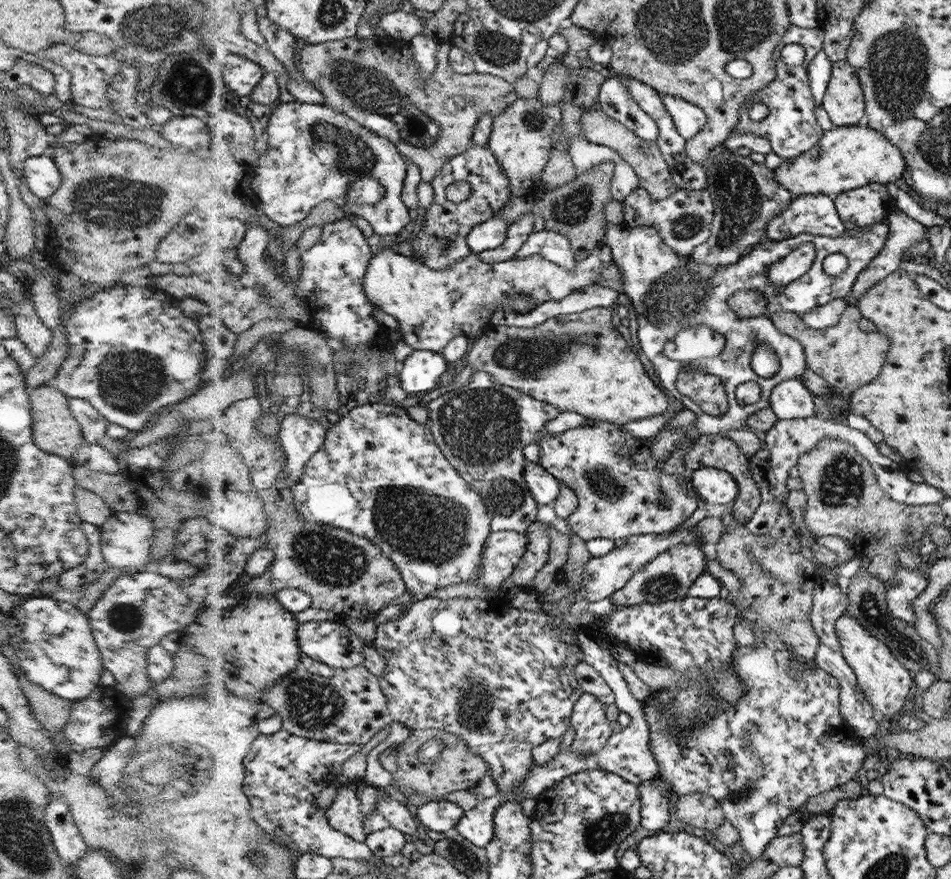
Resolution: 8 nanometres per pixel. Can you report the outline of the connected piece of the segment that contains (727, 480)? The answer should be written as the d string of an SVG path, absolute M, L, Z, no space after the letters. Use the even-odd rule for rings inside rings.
M704 467L689 474L695 491L711 506L730 504L738 499L739 485L724 469Z

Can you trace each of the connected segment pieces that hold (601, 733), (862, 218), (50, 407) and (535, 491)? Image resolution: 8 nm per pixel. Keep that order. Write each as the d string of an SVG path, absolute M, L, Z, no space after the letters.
M583 693L571 714L571 726L576 732L571 749L576 754L592 754L603 748L610 734L610 722L604 716L604 703L598 696Z
M872 183L851 191L843 191L834 198L839 217L854 222L857 228L870 227L887 219L894 209L886 184Z
M49 383L30 391L29 401L32 407L32 440L34 440L34 444L52 455L61 456L74 466L76 449L85 444L85 440L80 424L69 409L69 397L60 392L55 383Z
M527 462L527 468L523 472L528 488L531 489L532 496L537 504L554 503L559 498L560 482L552 476L542 464Z

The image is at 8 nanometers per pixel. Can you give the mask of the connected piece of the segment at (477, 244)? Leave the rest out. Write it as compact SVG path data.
M496 214L491 219L472 228L467 236L467 243L472 253L497 249L507 240L510 224Z

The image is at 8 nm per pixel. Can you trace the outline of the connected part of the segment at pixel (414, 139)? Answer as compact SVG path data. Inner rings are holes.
M376 36L368 41L362 41L360 38L352 37L344 40L330 41L322 44L310 44L299 53L300 64L302 72L305 72L309 79L314 80L322 89L323 94L326 98L326 104L332 105L335 109L338 109L341 112L346 112L352 118L355 118L357 121L360 121L360 124L366 125L368 128L372 129L374 132L379 133L382 136L388 137L390 140L395 141L399 145L399 149L406 158L413 160L422 170L424 181L432 183L433 180L438 176L439 172L443 170L443 166L450 162L455 156L466 152L469 147L472 145L472 134L474 132L474 127L477 125L480 117L483 117L485 114L490 115L494 118L496 115L499 115L507 106L513 103L513 90L512 84L507 80L500 78L499 76L494 75L485 75L482 73L466 73L460 74L455 70L451 61L451 50L457 44L454 39L446 36L448 40L446 42L440 42L438 40L438 55L439 55L439 65L437 71L431 76L431 79L428 83L424 84L421 76L421 64L415 59L414 52L410 49L409 44L403 44Z

